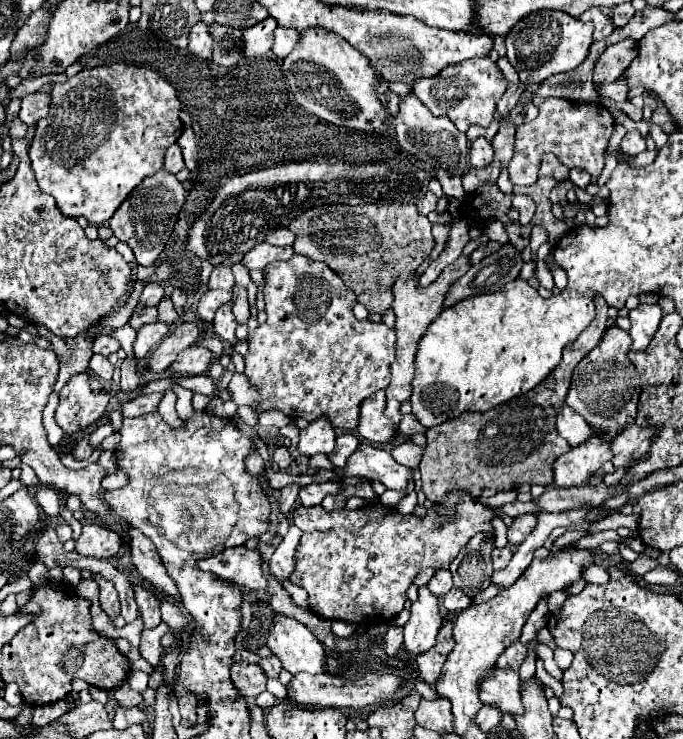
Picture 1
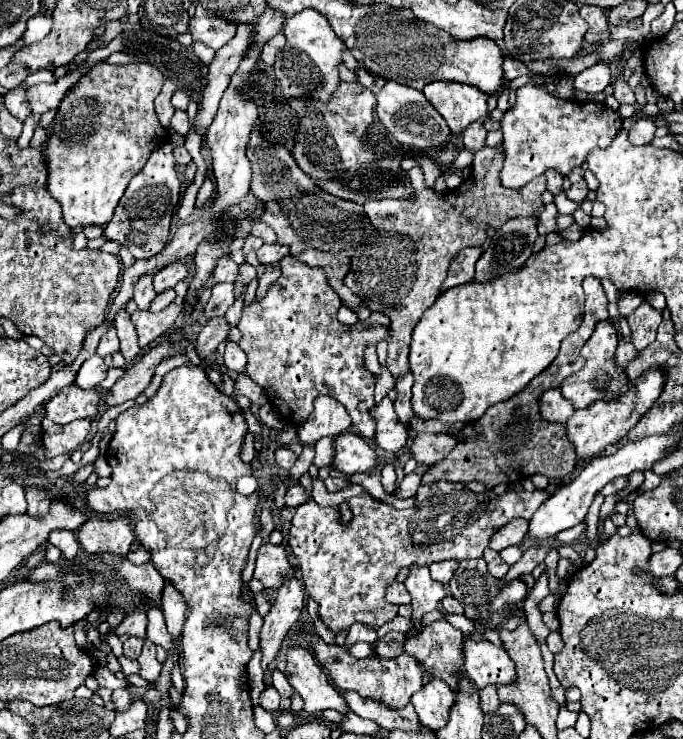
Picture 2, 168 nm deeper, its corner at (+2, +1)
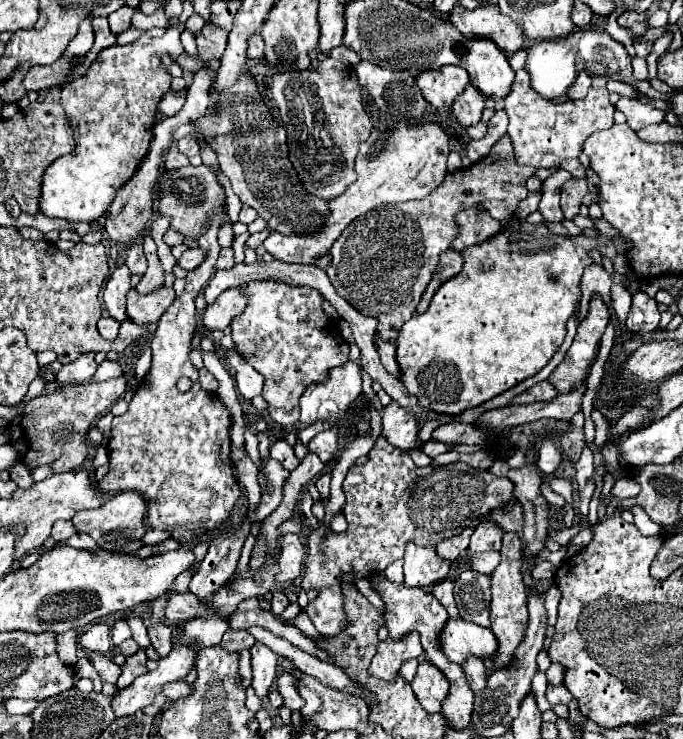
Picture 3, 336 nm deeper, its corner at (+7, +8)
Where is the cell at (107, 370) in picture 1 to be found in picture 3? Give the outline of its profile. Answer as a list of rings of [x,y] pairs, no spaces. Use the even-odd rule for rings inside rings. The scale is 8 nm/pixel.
[[[83,353],[83,357],[77,357],[73,363],[67,363],[61,367],[57,373],[57,385],[77,385],[77,383],[87,383],[93,379],[93,373],[97,369],[95,355],[93,353]]]

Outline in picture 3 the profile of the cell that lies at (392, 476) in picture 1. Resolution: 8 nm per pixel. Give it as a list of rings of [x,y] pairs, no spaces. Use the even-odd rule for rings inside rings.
[[[333,427],[333,429],[327,429],[327,431],[317,433],[317,435],[309,441],[307,449],[309,449],[311,453],[317,453],[317,457],[319,457],[323,463],[329,463],[331,457],[335,455],[335,451],[337,451],[337,429]]]

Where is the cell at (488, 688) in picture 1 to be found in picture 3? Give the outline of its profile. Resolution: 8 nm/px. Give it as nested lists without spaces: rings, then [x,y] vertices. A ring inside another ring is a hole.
[[[461,619],[447,621],[447,629],[443,629],[443,653],[449,661],[461,665],[469,653],[485,659],[493,657],[495,651],[497,641],[491,629]]]

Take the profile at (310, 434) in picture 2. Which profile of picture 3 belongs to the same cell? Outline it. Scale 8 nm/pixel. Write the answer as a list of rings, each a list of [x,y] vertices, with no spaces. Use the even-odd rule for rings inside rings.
[[[347,361],[331,369],[325,383],[309,385],[299,401],[301,425],[311,425],[317,419],[339,425],[353,401],[361,395],[359,361]]]

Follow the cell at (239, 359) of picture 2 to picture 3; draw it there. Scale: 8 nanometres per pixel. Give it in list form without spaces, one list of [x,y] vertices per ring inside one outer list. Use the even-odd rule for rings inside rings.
[[[229,351],[227,365],[237,371],[237,373],[235,373],[235,385],[237,385],[237,391],[239,391],[245,399],[253,399],[253,397],[261,395],[261,391],[263,391],[263,381],[265,381],[263,375],[257,373],[237,351]]]

